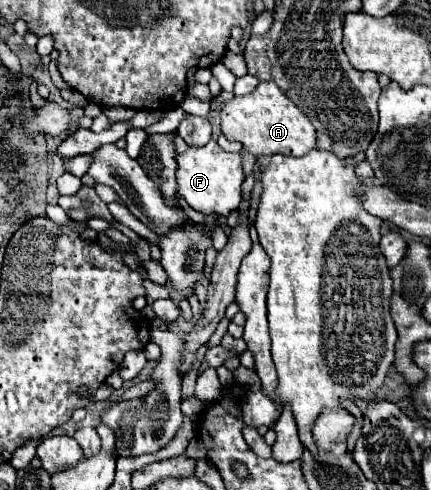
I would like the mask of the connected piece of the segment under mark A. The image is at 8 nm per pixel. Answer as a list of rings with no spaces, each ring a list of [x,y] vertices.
[[[260,81],[260,85],[244,95],[234,97],[222,107],[222,133],[230,141],[240,141],[252,155],[282,153],[282,155],[306,155],[316,147],[316,129],[310,119],[282,93],[274,81]]]

